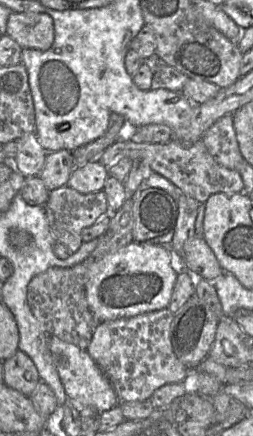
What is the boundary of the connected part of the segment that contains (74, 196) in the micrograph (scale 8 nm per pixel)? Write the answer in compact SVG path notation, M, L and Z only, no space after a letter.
M68 185L51 191L44 206L47 221L55 239L72 253L75 253L83 243L83 229L94 225L105 214L112 213L109 211L104 190L83 194Z

